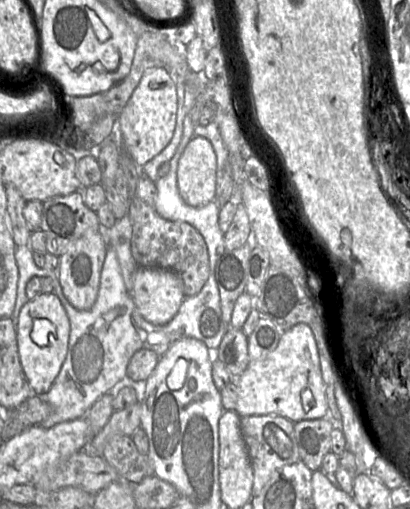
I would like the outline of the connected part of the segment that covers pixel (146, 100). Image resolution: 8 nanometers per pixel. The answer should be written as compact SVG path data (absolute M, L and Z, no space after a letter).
M163 67L148 69L118 116L123 149L140 167L144 166L171 141L175 130L176 117L177 92L173 79Z

